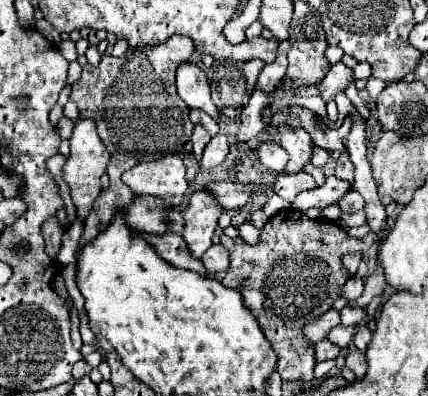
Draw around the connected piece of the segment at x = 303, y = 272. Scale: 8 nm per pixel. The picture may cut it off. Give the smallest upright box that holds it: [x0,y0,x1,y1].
[221,208,367,380]

